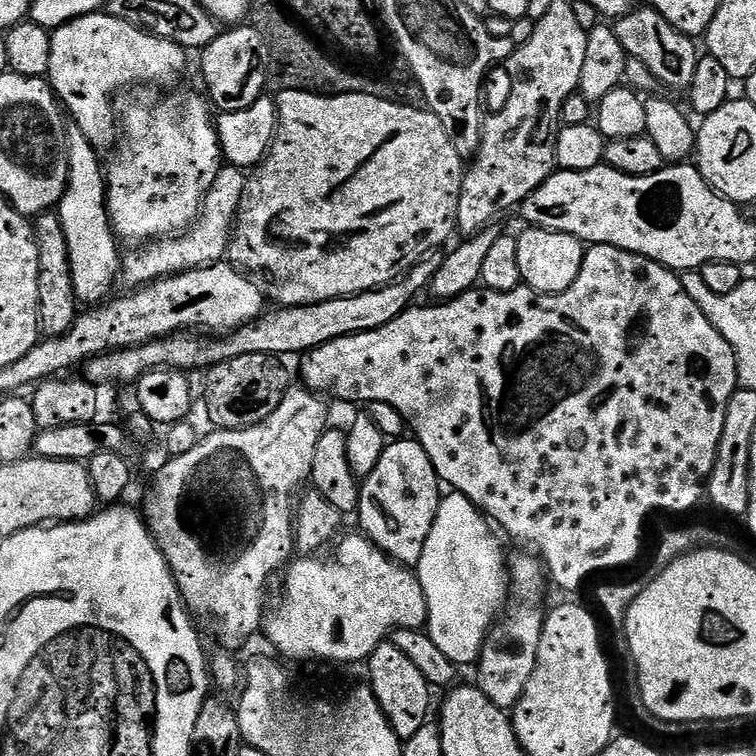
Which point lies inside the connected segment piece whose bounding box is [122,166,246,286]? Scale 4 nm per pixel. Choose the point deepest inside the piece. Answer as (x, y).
(206, 242)

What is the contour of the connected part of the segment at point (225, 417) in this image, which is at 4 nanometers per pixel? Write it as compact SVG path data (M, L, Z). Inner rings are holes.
M242 354L238 358L230 358L221 364L213 364L207 369L204 380L204 404L208 407L208 416L213 420L217 429L249 428L255 424L261 424L282 402L282 398L288 393L290 381L288 372L284 369L285 361L278 356L270 354Z

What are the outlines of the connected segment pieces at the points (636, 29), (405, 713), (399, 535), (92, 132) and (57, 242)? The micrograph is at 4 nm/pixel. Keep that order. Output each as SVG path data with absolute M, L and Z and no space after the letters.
M647 6L637 7L626 18L615 21L614 31L618 42L633 61L641 60L648 72L656 80L661 80L668 88L687 90L694 78L694 66L698 59L697 41L678 31L662 14Z
M385 642L372 651L366 667L369 680L367 683L376 695L378 706L382 706L382 714L386 714L396 737L403 742L416 731L422 730L422 726L430 720L428 711L432 708L434 689L426 682L426 678L422 678L422 673L414 667L414 662L410 662L410 658L406 658L406 654L398 650L398 646Z
M415 438L393 439L385 443L378 466L363 477L360 485L359 531L397 564L419 565L426 538L442 499L442 482L436 477L432 459Z
M101 10L88 16L80 16L52 32L50 70L46 79L66 109L71 123L78 125L82 134L86 134L86 138L90 138L90 142L98 150L105 150L108 147L111 149L118 140L118 112L116 116L112 109L112 95L131 84L148 84L151 80L157 80L160 84L174 83L183 74L184 67L188 64L188 56L189 53L173 40L162 40L151 31L138 28Z
M49 210L41 212L35 217L34 227L36 229L36 245L38 246L38 322L40 323L40 335L47 338L49 336L61 336L74 326L78 315L78 301L74 290L74 280L70 270L70 256L66 246L66 230L62 230L62 222L55 211Z

